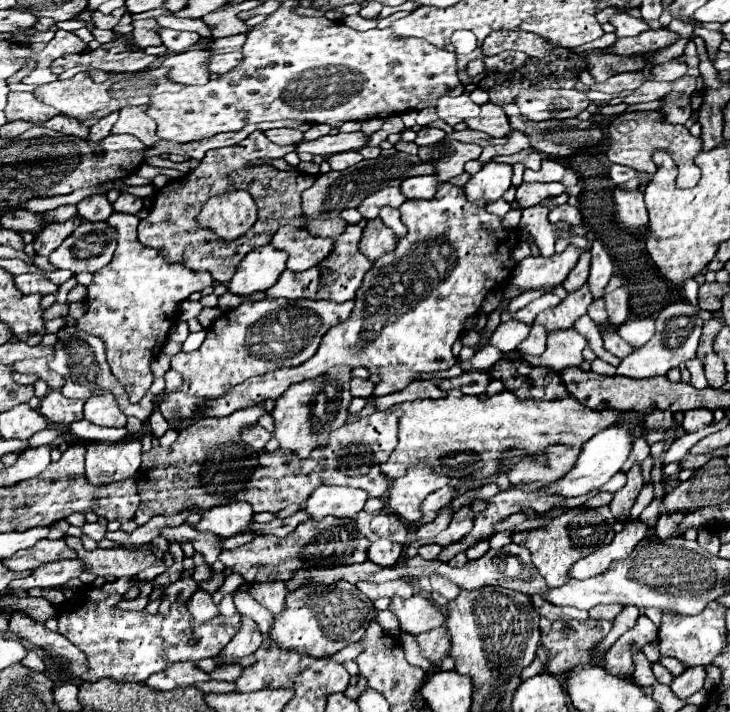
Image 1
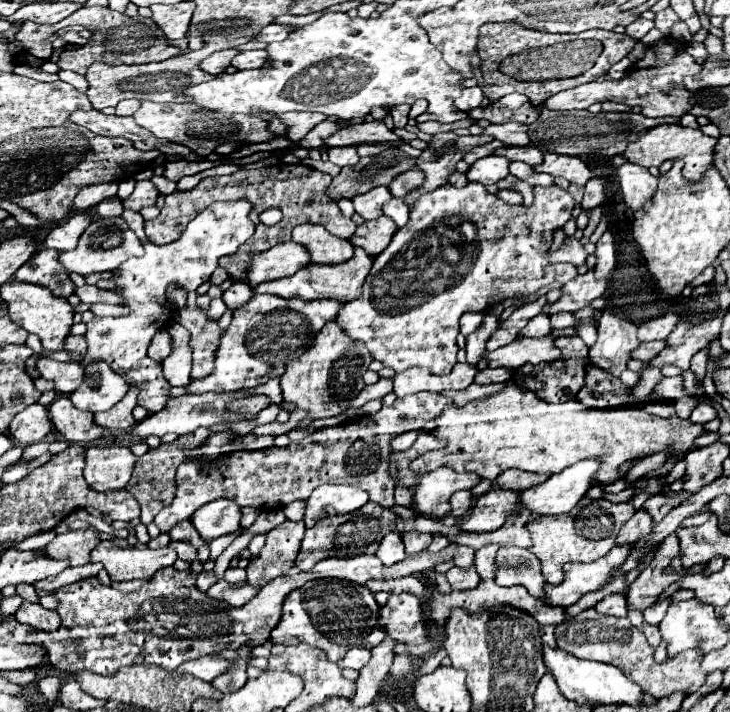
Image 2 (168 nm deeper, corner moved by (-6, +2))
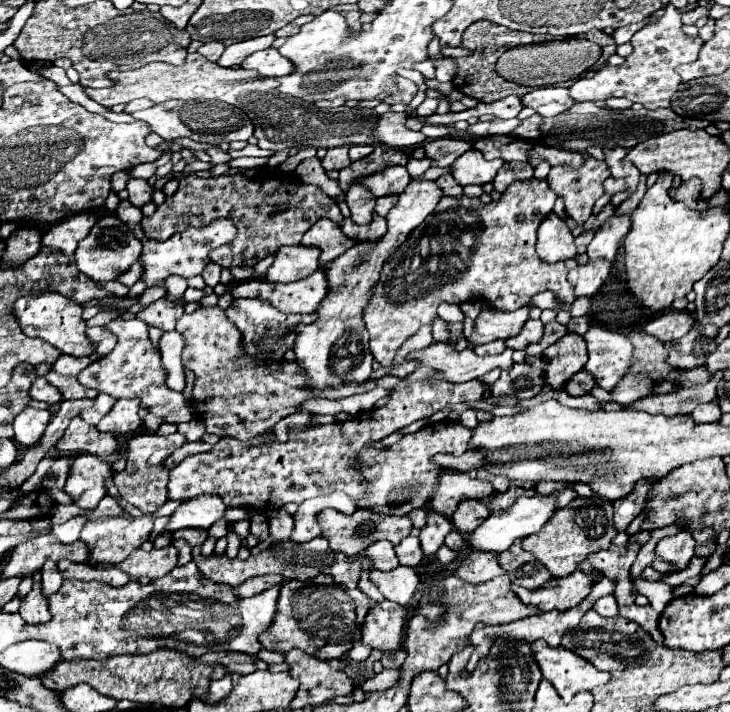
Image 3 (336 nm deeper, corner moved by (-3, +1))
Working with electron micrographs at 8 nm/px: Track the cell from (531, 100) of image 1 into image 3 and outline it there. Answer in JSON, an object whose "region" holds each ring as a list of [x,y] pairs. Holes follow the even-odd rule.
{"region":[[[668,4],[666,14],[654,22],[646,24],[640,32],[632,36],[634,52],[626,56],[624,64],[610,66],[606,64],[602,70],[594,72],[592,78],[578,78],[574,86],[570,86],[570,96],[576,102],[596,102],[596,100],[608,100],[612,96],[628,98],[630,102],[638,102],[648,110],[654,108],[668,108],[672,94],[678,90],[678,84],[682,82],[676,74],[676,68],[684,62],[694,62],[698,58],[700,50],[700,38],[698,36],[686,36],[682,32],[682,20],[680,12]]]}

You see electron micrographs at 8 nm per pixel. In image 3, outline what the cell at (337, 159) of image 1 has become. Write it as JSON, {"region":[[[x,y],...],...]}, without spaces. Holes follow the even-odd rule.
{"region":[[[338,146],[338,148],[328,148],[326,156],[322,158],[322,166],[326,170],[342,170],[350,164],[348,158],[348,146]]]}

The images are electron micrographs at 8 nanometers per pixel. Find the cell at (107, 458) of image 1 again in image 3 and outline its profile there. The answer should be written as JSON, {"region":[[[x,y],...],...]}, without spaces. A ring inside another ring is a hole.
{"region":[[[80,454],[70,466],[70,474],[64,492],[80,510],[94,510],[106,496],[104,480],[112,474],[106,462],[100,462],[92,454]]]}

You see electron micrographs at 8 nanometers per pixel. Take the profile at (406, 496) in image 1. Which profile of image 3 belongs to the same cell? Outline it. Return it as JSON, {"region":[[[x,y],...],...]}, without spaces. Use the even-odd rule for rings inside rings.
{"region":[[[446,472],[440,478],[438,492],[434,500],[430,502],[430,510],[444,514],[446,518],[452,518],[456,512],[456,506],[468,498],[472,500],[484,500],[496,494],[496,488],[490,482],[482,482],[478,478],[470,478],[462,472]]]}

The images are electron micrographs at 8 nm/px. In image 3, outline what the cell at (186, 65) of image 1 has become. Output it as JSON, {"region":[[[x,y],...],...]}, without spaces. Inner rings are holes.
{"region":[[[270,34],[270,36],[260,36],[260,38],[254,38],[254,40],[244,40],[244,42],[232,44],[232,46],[226,48],[226,52],[218,60],[218,64],[220,66],[238,66],[240,62],[244,62],[244,58],[248,54],[254,54],[254,52],[264,50],[264,48],[272,48],[274,40],[276,40],[276,36]]]}

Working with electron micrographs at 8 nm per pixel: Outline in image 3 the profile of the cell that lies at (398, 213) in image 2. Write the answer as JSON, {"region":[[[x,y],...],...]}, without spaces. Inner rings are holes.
{"region":[[[382,196],[382,198],[378,198],[376,200],[376,212],[380,214],[380,216],[386,216],[394,206],[396,206],[396,198],[398,196]]]}

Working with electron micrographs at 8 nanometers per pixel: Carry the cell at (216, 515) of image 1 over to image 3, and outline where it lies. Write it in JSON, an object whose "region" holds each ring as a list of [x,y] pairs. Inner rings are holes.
{"region":[[[200,494],[200,498],[190,498],[182,502],[164,526],[166,532],[176,532],[180,528],[210,528],[218,518],[224,516],[224,502],[212,494]]]}

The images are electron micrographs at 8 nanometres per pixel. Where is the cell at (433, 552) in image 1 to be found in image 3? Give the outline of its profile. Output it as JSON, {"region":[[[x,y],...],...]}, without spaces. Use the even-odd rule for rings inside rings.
{"region":[[[428,510],[426,514],[426,526],[420,530],[420,546],[426,556],[432,556],[438,552],[438,548],[444,544],[446,534],[452,530],[452,522],[444,518],[442,514],[432,514]]]}

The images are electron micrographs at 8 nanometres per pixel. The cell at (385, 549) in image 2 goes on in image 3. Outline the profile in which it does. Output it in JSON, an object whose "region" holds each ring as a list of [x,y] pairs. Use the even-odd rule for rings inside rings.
{"region":[[[388,540],[374,542],[372,546],[368,546],[364,550],[364,556],[372,562],[372,568],[382,570],[382,572],[388,572],[388,570],[398,566],[398,558],[394,554],[394,546]]]}

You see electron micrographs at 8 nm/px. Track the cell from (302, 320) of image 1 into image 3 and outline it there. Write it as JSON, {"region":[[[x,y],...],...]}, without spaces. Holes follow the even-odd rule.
{"region":[[[244,298],[234,300],[230,304],[230,308],[226,310],[226,316],[242,332],[242,336],[244,336],[244,340],[242,340],[244,350],[248,354],[252,354],[252,356],[270,358],[270,360],[282,360],[284,352],[294,346],[294,338],[296,338],[294,328],[300,322],[302,324],[310,324],[310,322],[316,320],[316,314],[284,314],[284,312],[276,310],[274,306],[270,306],[268,302],[262,302],[262,300],[244,300]]]}

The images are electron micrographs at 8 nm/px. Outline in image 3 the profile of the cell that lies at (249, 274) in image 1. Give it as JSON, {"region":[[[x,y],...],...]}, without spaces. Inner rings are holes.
{"region":[[[282,246],[276,254],[274,264],[266,272],[266,280],[288,284],[306,278],[320,268],[318,256],[320,250],[316,250],[316,246]]]}

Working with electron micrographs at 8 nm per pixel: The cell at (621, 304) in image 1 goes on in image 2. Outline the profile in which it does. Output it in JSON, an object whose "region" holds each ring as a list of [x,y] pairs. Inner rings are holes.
{"region":[[[605,309],[597,323],[597,343],[589,349],[593,365],[619,377],[631,359],[631,351],[639,345],[637,325],[623,319],[613,309]]]}

